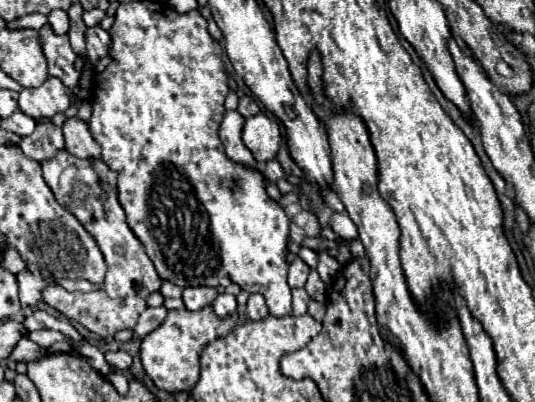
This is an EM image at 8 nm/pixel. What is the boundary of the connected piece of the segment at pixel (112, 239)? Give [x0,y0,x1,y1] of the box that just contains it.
[41,150,161,298]

